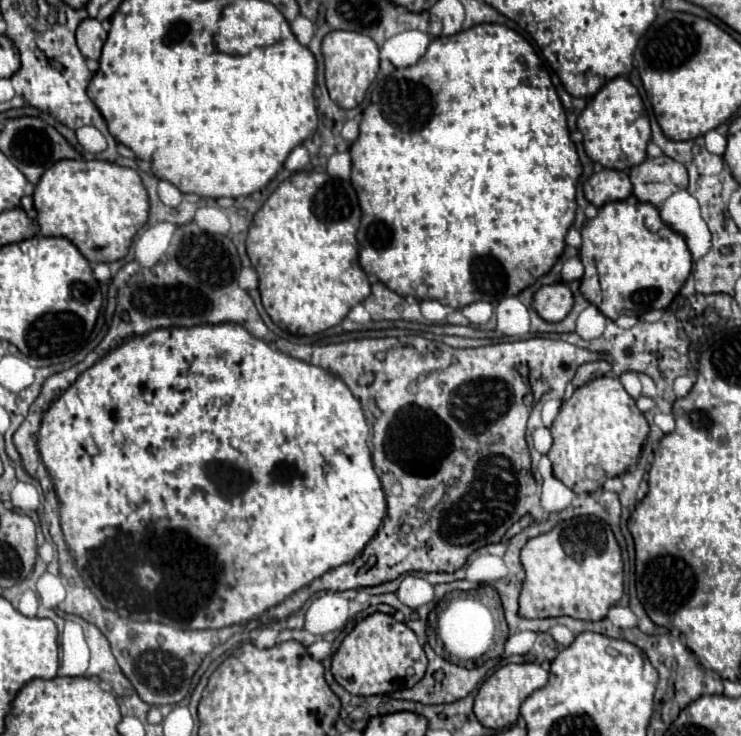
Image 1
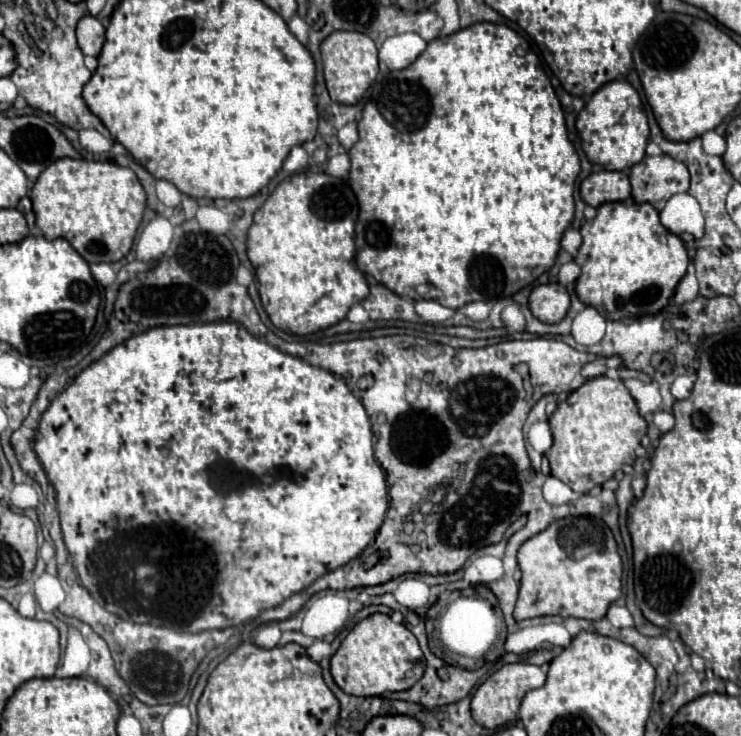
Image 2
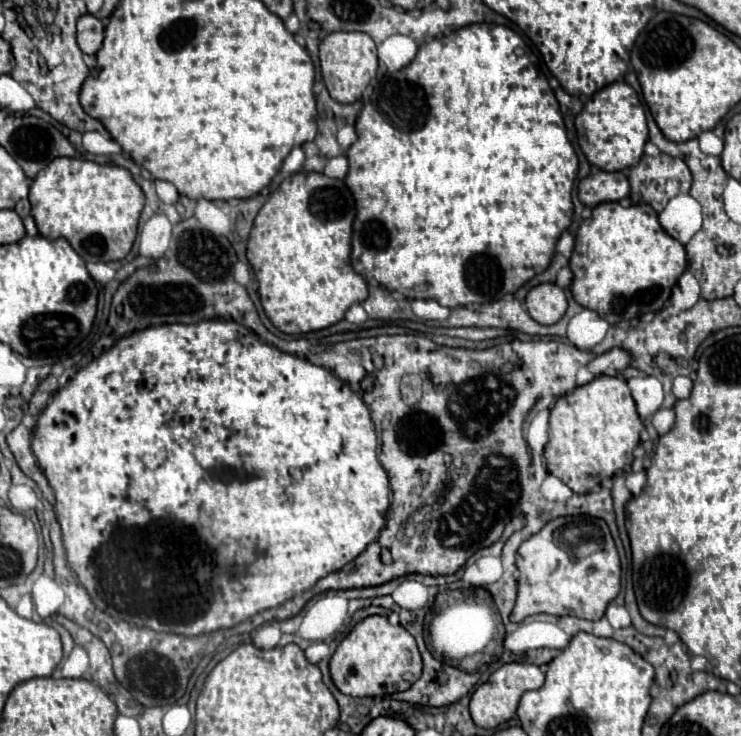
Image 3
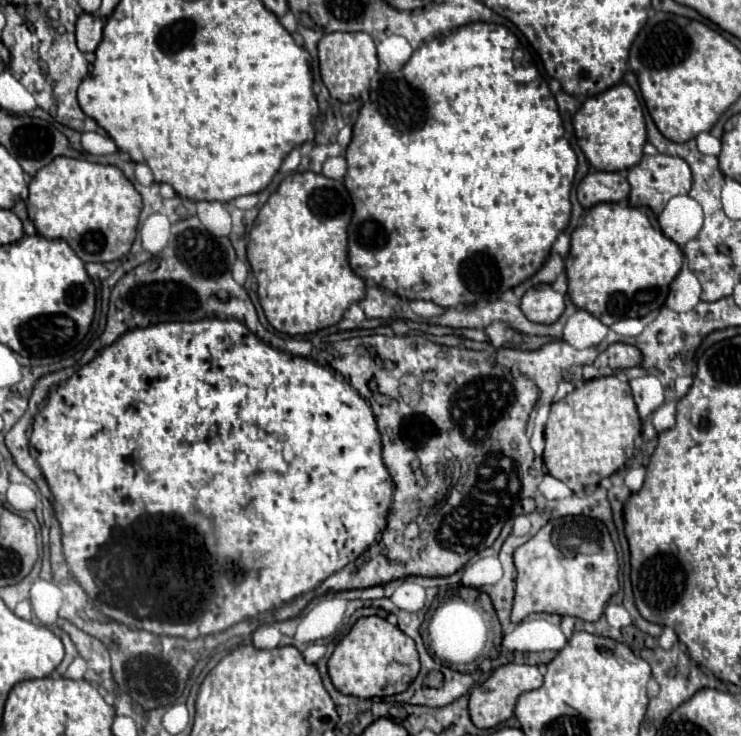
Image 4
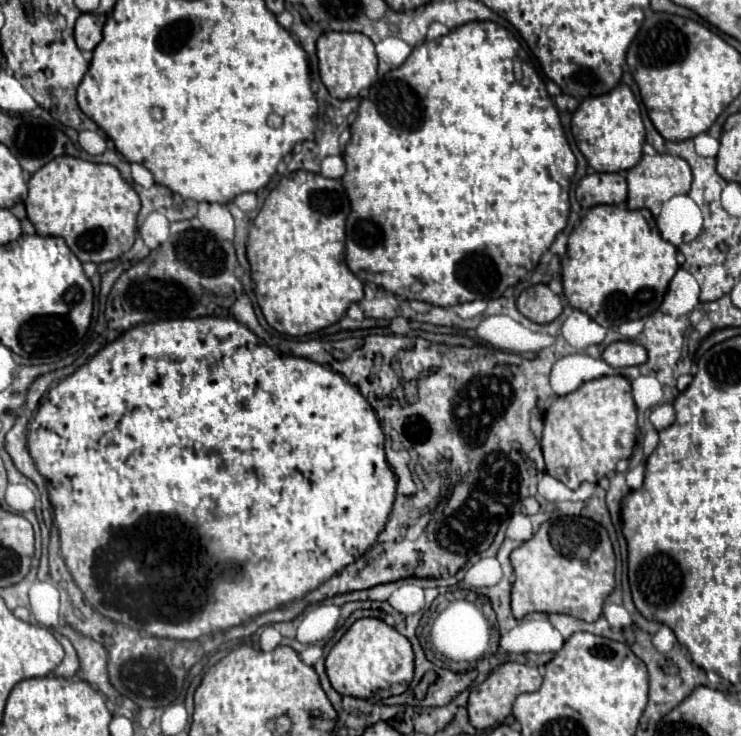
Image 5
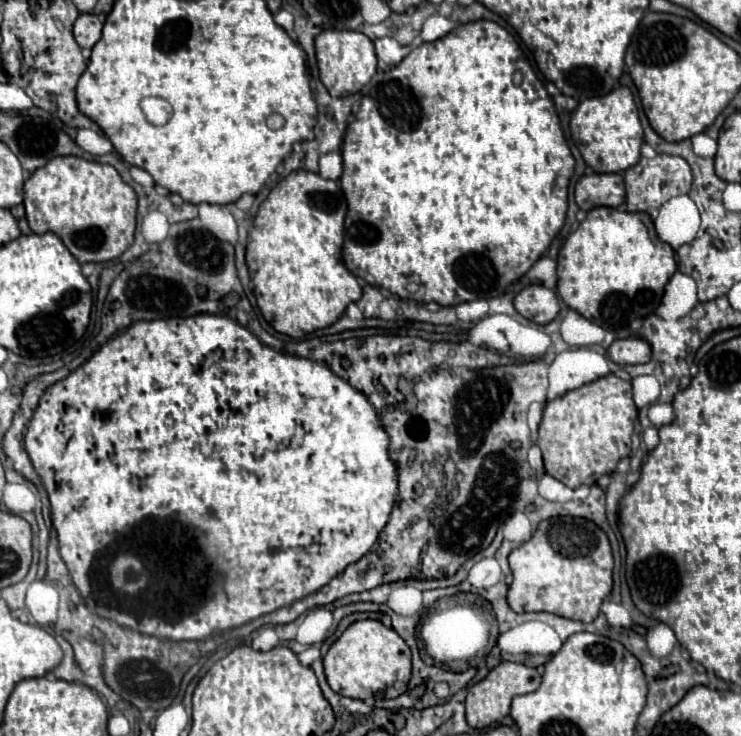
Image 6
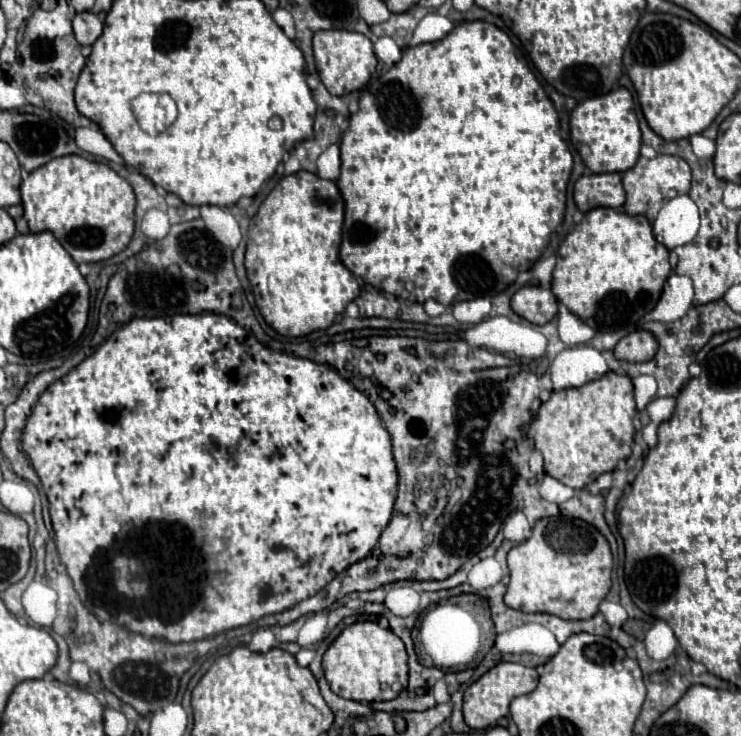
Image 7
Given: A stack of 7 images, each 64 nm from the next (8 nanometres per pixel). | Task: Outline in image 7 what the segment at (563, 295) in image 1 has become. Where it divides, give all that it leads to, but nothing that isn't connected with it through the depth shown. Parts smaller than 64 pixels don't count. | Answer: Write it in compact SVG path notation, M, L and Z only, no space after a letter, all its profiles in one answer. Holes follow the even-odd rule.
M540 286L520 288L512 296L510 306L518 316L522 316L530 324L538 324L538 326L550 322L558 312L558 302L556 302L554 294Z

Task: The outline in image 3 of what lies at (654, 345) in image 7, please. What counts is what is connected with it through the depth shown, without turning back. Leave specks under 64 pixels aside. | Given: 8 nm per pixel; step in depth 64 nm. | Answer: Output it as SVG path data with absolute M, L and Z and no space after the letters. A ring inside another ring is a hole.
M612 348L600 356L596 356L590 364L588 364L588 370L594 372L594 374L602 374L604 370L608 368L614 368L618 372L622 372L624 368L628 368L632 362L632 356L628 350L624 348Z

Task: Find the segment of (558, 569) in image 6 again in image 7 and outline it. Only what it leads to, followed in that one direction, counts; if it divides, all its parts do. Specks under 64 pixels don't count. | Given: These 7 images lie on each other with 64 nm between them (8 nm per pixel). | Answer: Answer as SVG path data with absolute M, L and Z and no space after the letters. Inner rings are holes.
M576 518L538 520L532 536L508 552L508 568L510 582L504 602L510 608L554 614L564 620L592 618L612 586L612 554L606 538Z

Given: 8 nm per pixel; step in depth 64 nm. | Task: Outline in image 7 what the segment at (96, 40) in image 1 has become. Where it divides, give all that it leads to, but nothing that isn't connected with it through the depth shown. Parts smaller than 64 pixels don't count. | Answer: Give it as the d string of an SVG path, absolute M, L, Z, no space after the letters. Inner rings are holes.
M78 12L72 20L72 26L74 26L74 34L76 34L76 40L82 44L82 46L90 46L96 42L96 38L102 34L102 22L98 20L98 16L94 12Z

